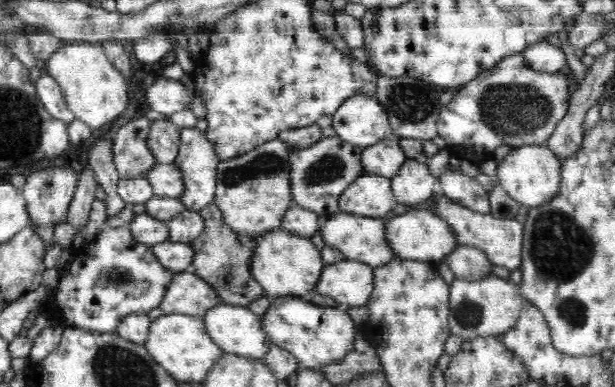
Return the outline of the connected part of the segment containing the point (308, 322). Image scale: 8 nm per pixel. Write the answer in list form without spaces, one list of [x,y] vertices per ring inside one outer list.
[[[271,297],[270,306],[260,319],[271,344],[291,352],[297,358],[300,368],[318,370],[343,360],[354,351],[356,325],[345,307],[325,307],[307,298]]]

